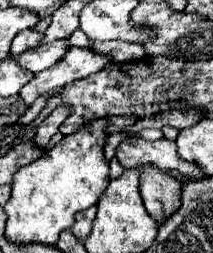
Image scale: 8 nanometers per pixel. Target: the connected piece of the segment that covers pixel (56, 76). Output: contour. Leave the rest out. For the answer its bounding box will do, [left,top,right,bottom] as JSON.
[21,47,111,105]

